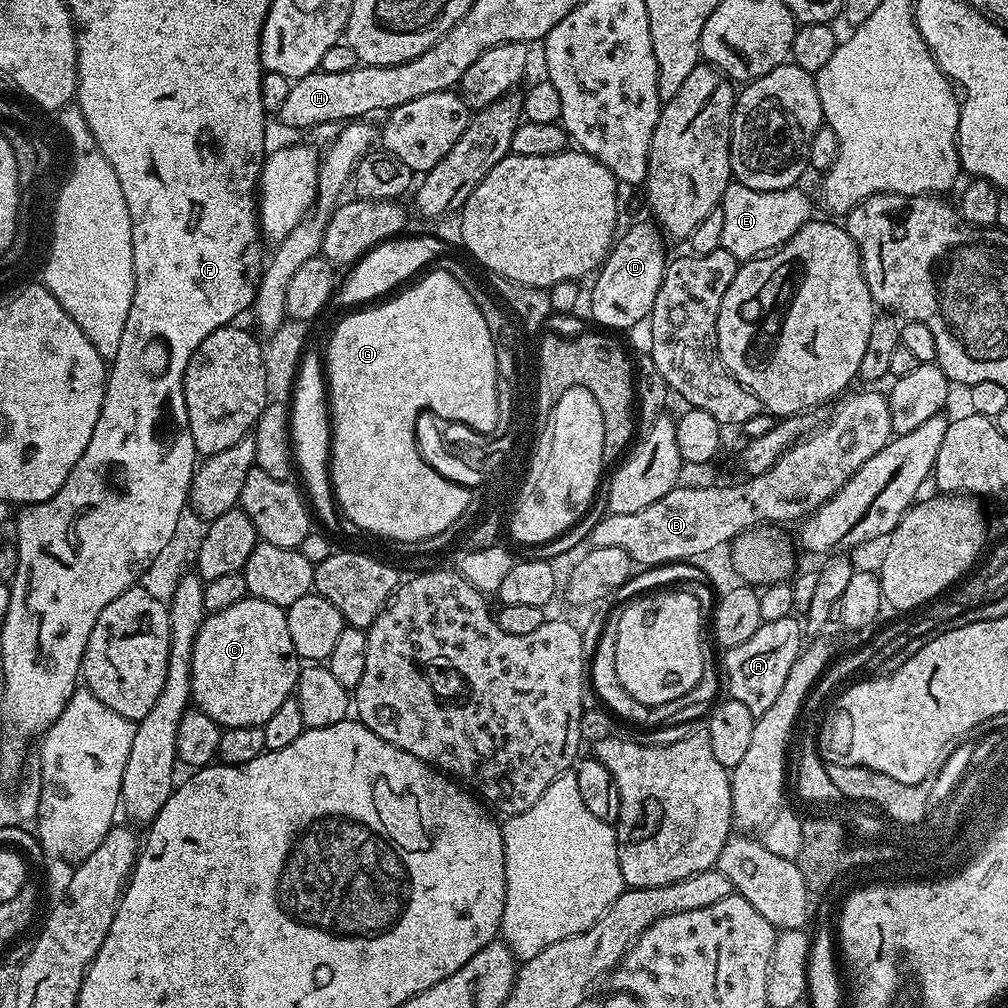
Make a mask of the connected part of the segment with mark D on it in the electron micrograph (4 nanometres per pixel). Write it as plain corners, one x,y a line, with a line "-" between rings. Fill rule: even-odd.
655,223
636,224
628,233
621,235
619,239
612,245
612,251
608,257
604,259
604,263
600,265
595,273
591,293
592,311
591,323
599,326
604,330
612,330
608,328
632,328
635,324
640,324
649,319
652,315
652,307
654,306
654,298
658,298
658,290
662,286
662,278
666,267
666,259
664,260
664,244
662,232

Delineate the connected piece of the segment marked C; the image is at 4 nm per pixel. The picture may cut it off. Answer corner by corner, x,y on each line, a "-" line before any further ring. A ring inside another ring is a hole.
247,595
242,602
226,606
226,610
205,615
192,647
191,703
210,714
221,729
262,726
266,718
270,718
270,714
295,693
301,667
300,655
294,650
294,642
290,642
287,611
274,606
274,602
262,602
262,598

